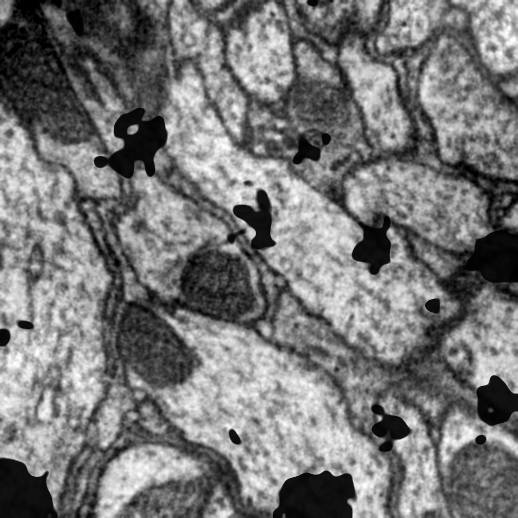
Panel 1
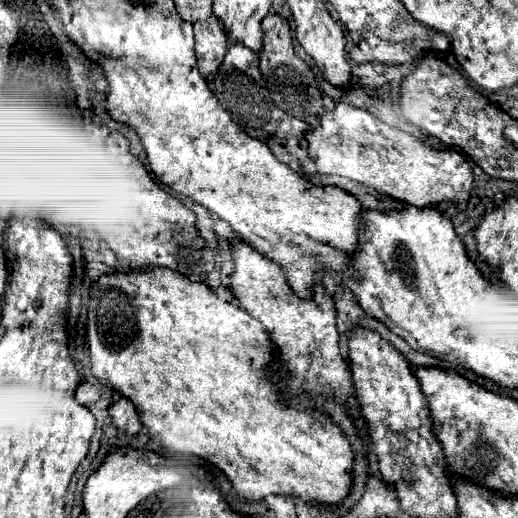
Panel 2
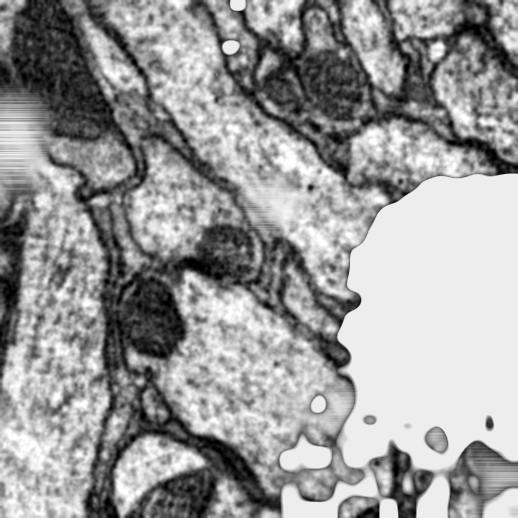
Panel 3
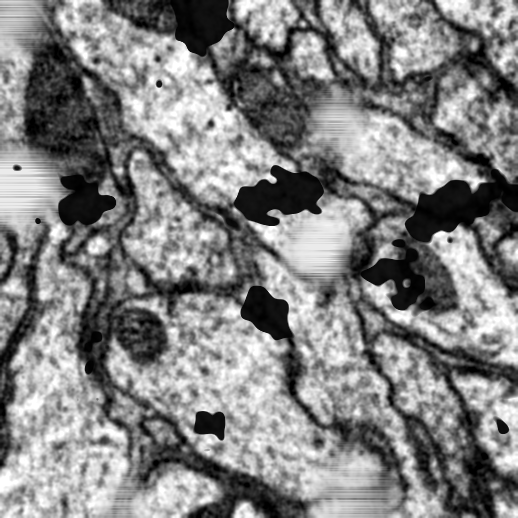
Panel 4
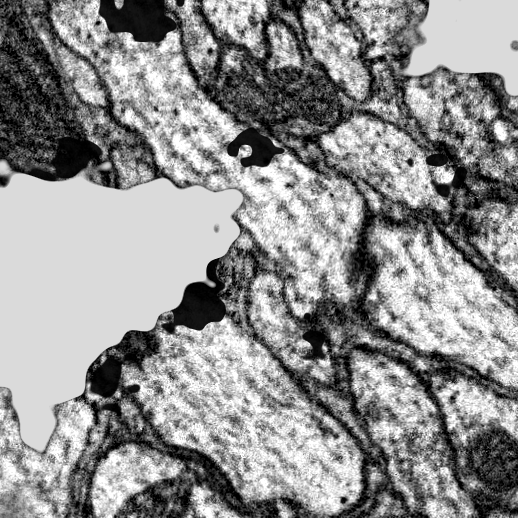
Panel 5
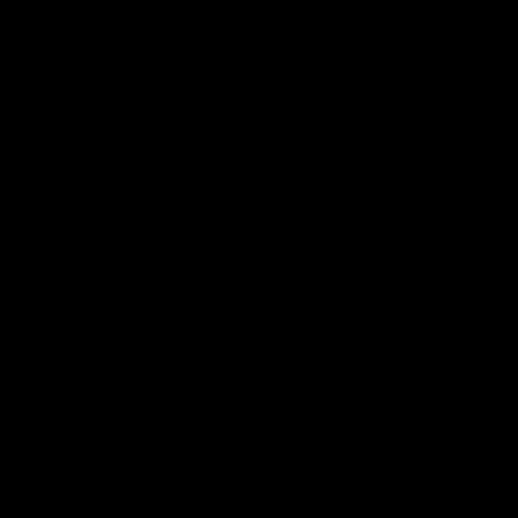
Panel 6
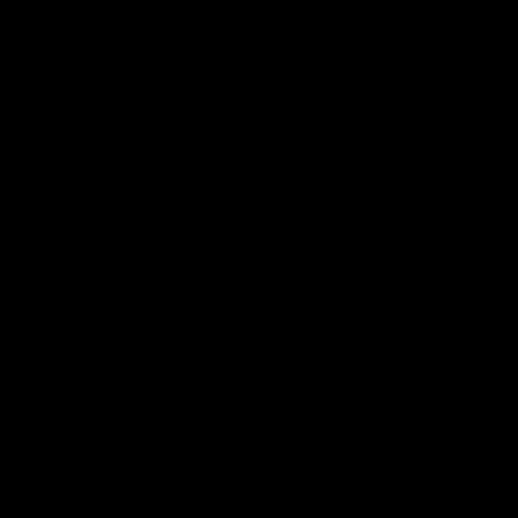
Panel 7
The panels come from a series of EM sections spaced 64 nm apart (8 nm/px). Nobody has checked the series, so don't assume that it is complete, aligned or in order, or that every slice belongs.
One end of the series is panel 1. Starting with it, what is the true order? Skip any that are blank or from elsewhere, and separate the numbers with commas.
1, 3, 5, 2, 4

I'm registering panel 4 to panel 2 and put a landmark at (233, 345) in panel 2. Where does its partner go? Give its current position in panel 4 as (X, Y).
(272, 368)

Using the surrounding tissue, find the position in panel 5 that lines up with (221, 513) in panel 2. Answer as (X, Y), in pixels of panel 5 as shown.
(222, 508)

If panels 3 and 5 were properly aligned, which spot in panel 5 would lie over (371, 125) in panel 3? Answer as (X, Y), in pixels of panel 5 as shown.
(347, 133)

